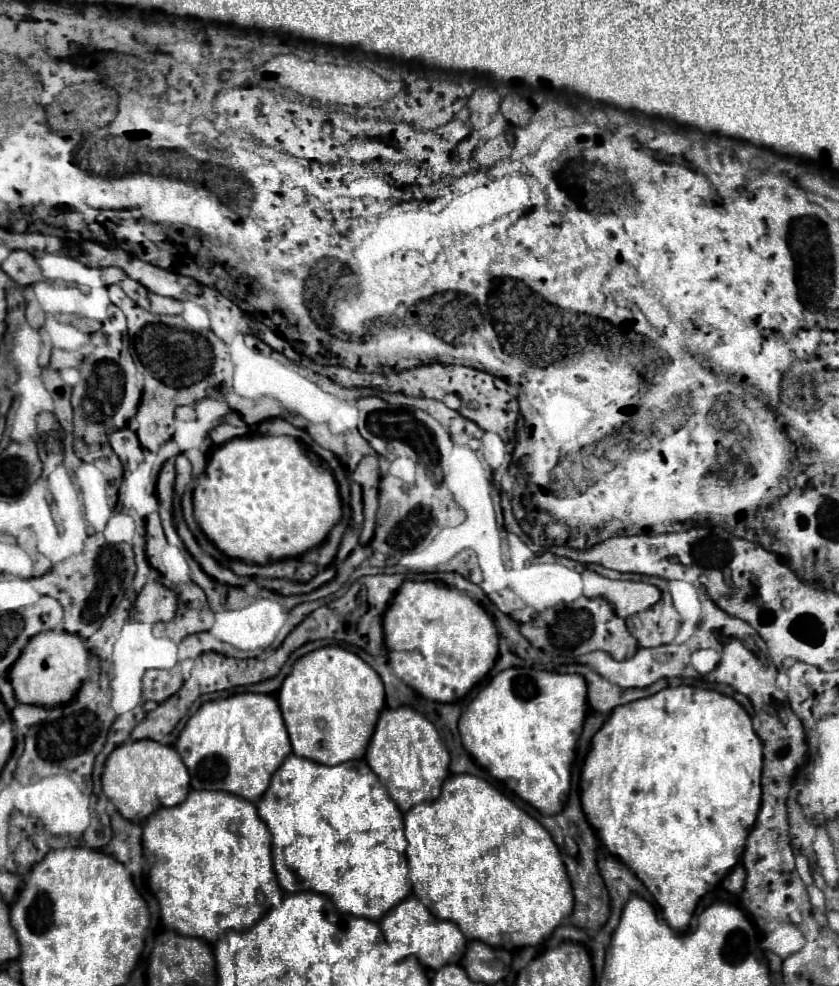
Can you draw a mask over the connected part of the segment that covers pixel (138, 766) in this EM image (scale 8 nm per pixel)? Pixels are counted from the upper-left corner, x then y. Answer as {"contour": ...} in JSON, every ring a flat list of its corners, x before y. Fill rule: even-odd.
{"contour":[[154,740,124,742,108,756,104,764,102,790,124,818,142,822,160,806,176,806,184,802,190,792,190,776,173,746]]}

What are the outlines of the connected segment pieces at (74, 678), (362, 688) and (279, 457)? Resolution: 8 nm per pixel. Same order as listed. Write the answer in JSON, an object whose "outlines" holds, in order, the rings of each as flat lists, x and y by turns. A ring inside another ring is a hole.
{"outlines":[[[50,630,36,634,26,644,20,658,10,668,8,680,14,688,18,702,54,708,70,702,86,676,88,676,88,652,82,644,82,638,76,634]],[[324,646,296,660,296,664,292,666,292,672,282,682,282,688,278,692,278,704,288,728,292,752,296,756,302,756,320,764,336,766,348,760,364,758,378,714,384,708,384,684,380,676,374,672,374,668,354,652,348,652,340,646]],[[242,436,242,438,232,438,226,444,220,444,214,448,208,468,204,472,204,476,198,480,196,488,194,488,194,518,198,522,198,526,202,528,202,532,230,558,242,560,246,564,270,564,270,562,278,562,284,558,298,558,304,552,316,548,318,544,324,542,324,538,328,536,328,532,340,522,342,518,342,502,340,502,340,494,338,494,338,484,332,476,330,466,318,456,314,454,310,448,306,448,302,442,298,442,296,438,290,436]]]}

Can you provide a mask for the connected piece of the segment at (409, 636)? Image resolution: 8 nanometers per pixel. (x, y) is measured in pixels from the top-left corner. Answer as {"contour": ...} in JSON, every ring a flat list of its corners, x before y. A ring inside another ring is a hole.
{"contour":[[406,580,388,612,384,612,384,642,394,674,424,698,434,702,456,702,482,682,498,658,498,632,490,614,456,588,434,581]]}

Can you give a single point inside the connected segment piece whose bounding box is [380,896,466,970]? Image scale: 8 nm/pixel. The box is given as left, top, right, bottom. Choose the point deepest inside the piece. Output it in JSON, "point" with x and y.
{"point":[434,942]}

